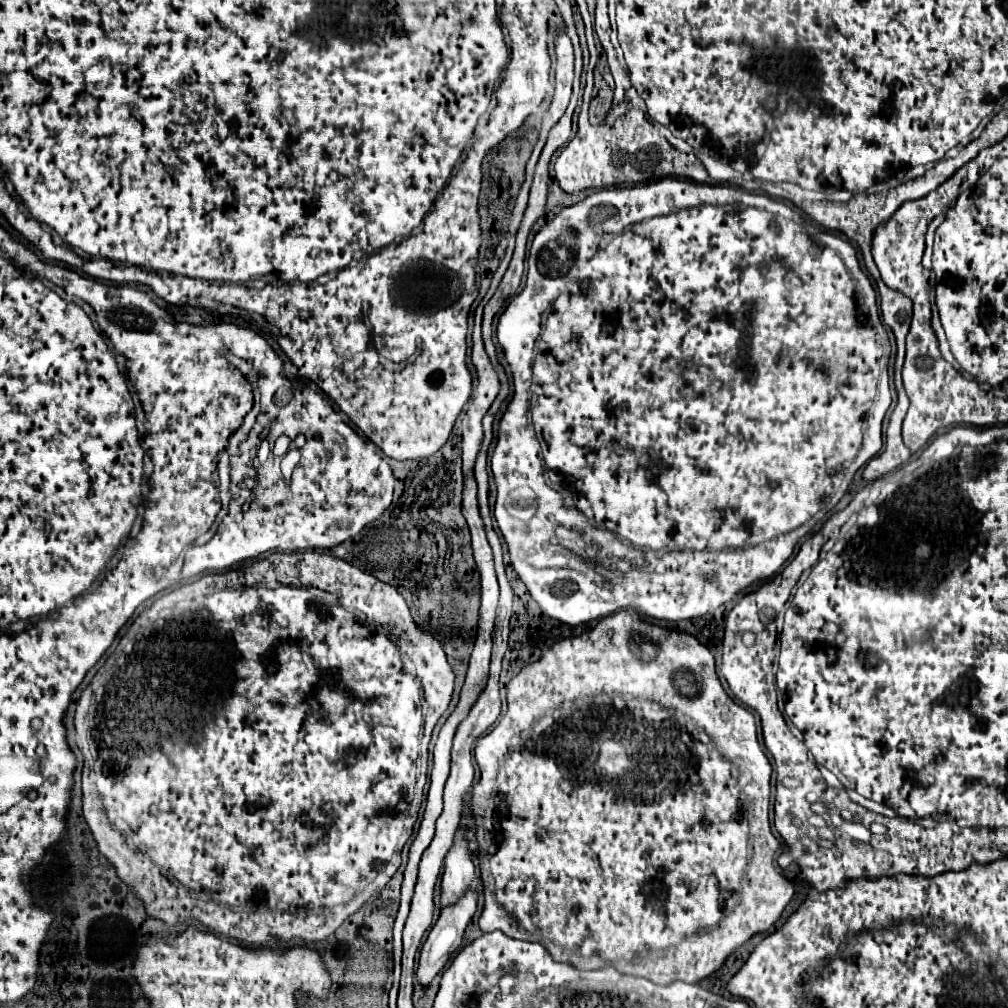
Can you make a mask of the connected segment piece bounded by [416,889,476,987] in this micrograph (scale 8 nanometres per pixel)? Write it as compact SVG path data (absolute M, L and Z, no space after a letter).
M470 889L456 905L442 909L436 925L428 933L428 939L424 941L420 951L416 977L422 987L430 985L430 981L444 969L452 953L460 947L464 929L468 927L474 913L476 913L474 889Z

